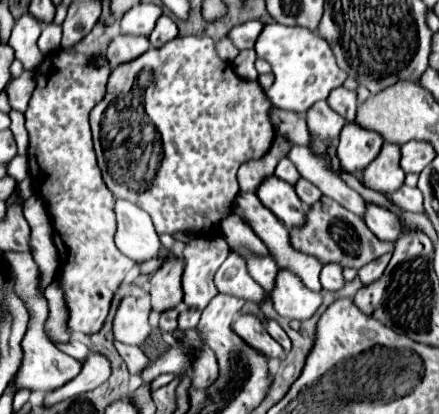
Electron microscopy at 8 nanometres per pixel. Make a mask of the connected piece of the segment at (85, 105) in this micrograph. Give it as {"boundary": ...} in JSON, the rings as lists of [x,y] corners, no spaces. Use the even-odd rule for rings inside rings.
{"boundary":[[[96,24],[94,30],[72,50],[58,50],[50,54],[40,68],[36,70],[36,90],[30,98],[26,114],[26,130],[30,134],[30,148],[28,148],[28,160],[30,160],[30,178],[34,184],[34,192],[42,194],[42,202],[46,206],[46,212],[50,214],[54,230],[54,244],[60,254],[60,272],[58,278],[62,278],[62,288],[66,294],[66,304],[70,310],[68,326],[72,332],[82,334],[94,334],[100,330],[108,316],[110,300],[120,282],[124,280],[126,272],[134,266],[130,258],[126,258],[114,244],[114,232],[116,232],[116,216],[114,216],[114,196],[104,186],[104,180],[100,178],[100,168],[96,164],[96,154],[92,146],[92,134],[88,124],[90,110],[104,98],[106,80],[110,70],[108,68],[96,68],[92,64],[94,54],[102,54],[98,46],[98,38],[104,34],[104,26]]]}

